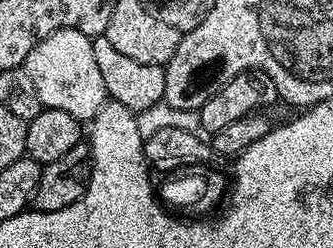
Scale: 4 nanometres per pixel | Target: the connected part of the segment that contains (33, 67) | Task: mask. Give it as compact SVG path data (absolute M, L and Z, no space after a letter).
M56 30L47 40L43 40L27 56L24 70L31 81L35 83L35 92L39 92L39 100L46 110L58 110L59 112L71 112L79 120L92 120L99 112L99 108L105 105L107 95L103 84L103 75L99 72L99 64L95 64L95 48L93 38L78 30Z

